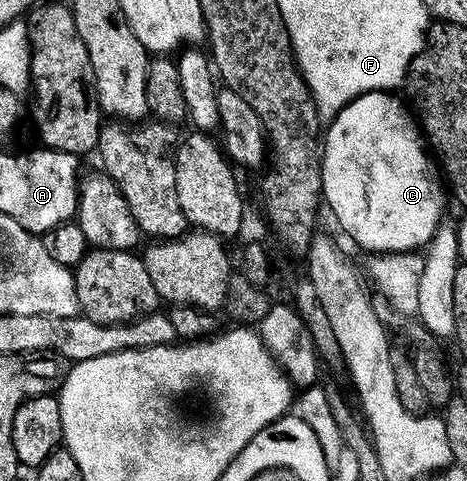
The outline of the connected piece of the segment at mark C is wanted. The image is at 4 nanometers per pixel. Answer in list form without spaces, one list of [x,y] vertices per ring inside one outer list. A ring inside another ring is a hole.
[[[369,91],[366,95],[360,95],[355,97],[348,105],[340,111],[339,114],[328,124],[327,130],[323,135],[323,150],[321,153],[321,193],[324,199],[324,202],[327,204],[329,202],[329,207],[333,210],[333,215],[337,218],[337,223],[358,243],[359,246],[365,250],[365,253],[413,253],[418,249],[428,248],[430,241],[433,239],[433,234],[437,232],[438,227],[442,226],[443,219],[441,219],[441,214],[445,211],[445,195],[447,199],[447,191],[443,186],[442,180],[439,178],[438,168],[435,166],[434,160],[431,158],[430,152],[427,150],[427,144],[423,138],[422,132],[419,130],[418,124],[415,122],[414,116],[411,114],[410,108],[406,106],[404,102],[400,103],[396,99],[396,94],[387,92],[387,91]]]

